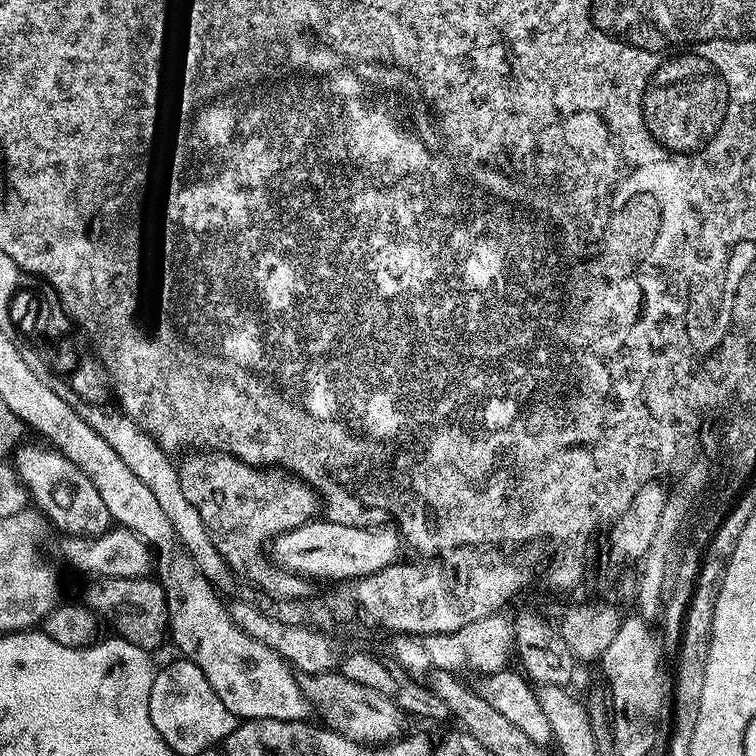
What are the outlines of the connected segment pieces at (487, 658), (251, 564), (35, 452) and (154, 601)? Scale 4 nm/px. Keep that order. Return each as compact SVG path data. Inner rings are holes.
M503 611L486 614L474 622L466 622L453 632L438 632L433 636L423 637L424 652L430 654L433 669L448 671L468 676L487 678L496 672L503 672L513 663L515 644L515 625L513 617L504 616Z
M196 454L188 465L183 466L180 472L180 480L183 494L198 510L202 522L208 528L212 536L213 544L217 547L218 554L225 561L230 572L236 576L241 576L244 580L249 580L252 584L257 584L259 591L268 596L275 597L277 601L294 599L307 601L308 595L314 588L313 581L307 576L295 576L292 572L285 572L283 568L273 564L266 553L266 543L287 532L289 528L296 528L300 524L307 524L313 519L312 510L318 506L318 497L306 484L296 478L284 478L281 484L275 484L272 480L267 480L267 475L262 474L261 469L254 468L250 464L243 464L241 460L227 454Z
M47 443L24 444L16 452L14 467L28 491L31 503L46 517L60 532L72 536L84 536L89 530L105 530L113 527L114 521L110 510L106 510L106 502L98 495L94 482L70 462L61 452Z
M101 576L88 581L88 589L82 597L87 608L96 613L101 621L113 628L122 640L134 642L134 646L153 650L169 635L168 599L159 579L140 577Z

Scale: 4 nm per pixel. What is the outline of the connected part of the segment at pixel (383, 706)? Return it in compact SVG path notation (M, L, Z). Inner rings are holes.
M333 670L317 676L308 676L306 695L313 709L324 715L323 723L327 727L354 742L365 746L384 746L401 735L402 713L395 699L378 690L370 690L370 686L362 686L339 671Z

